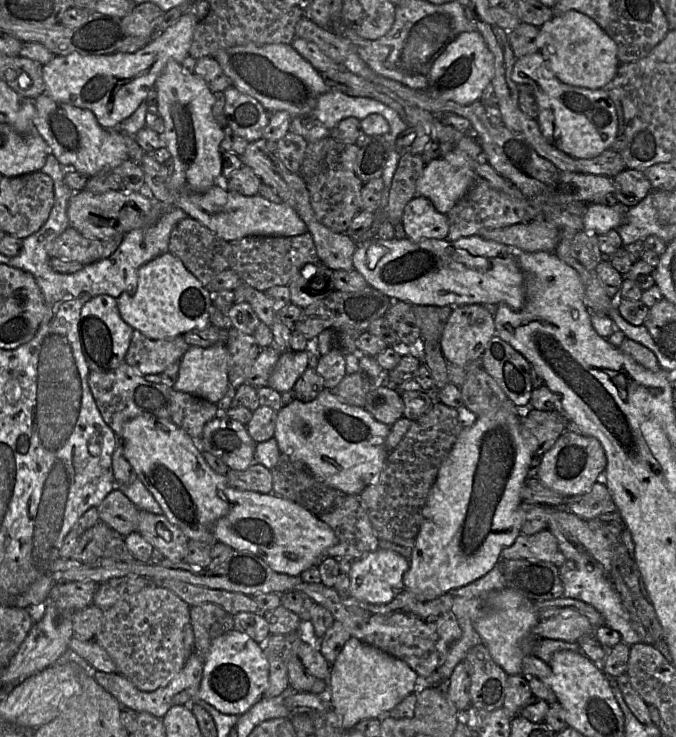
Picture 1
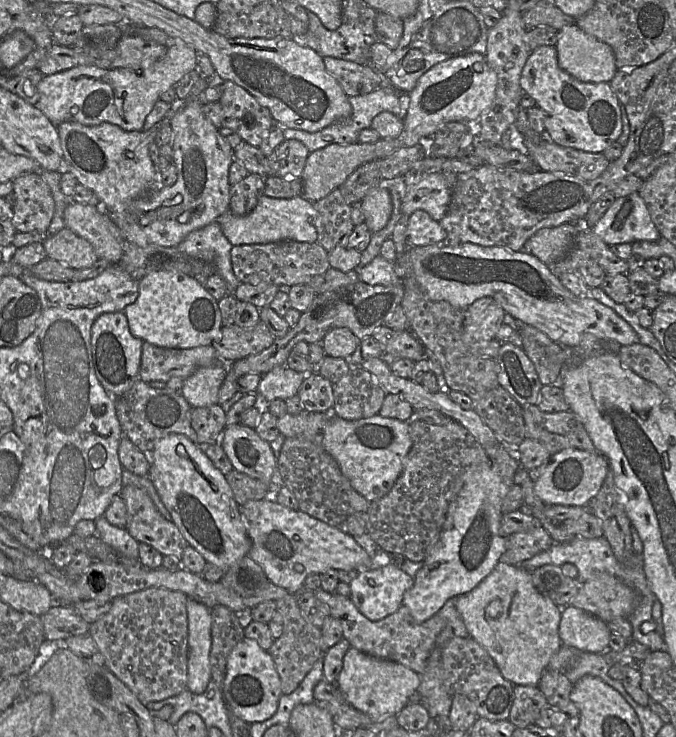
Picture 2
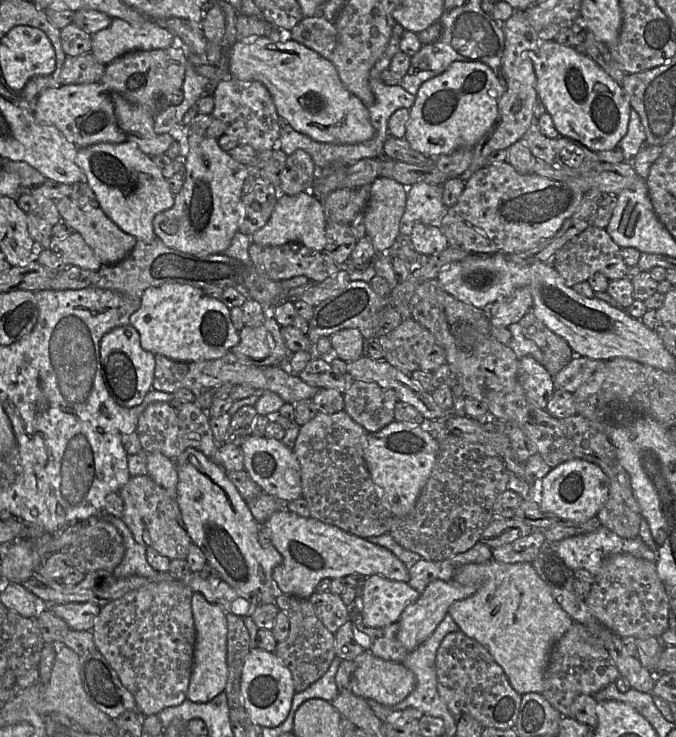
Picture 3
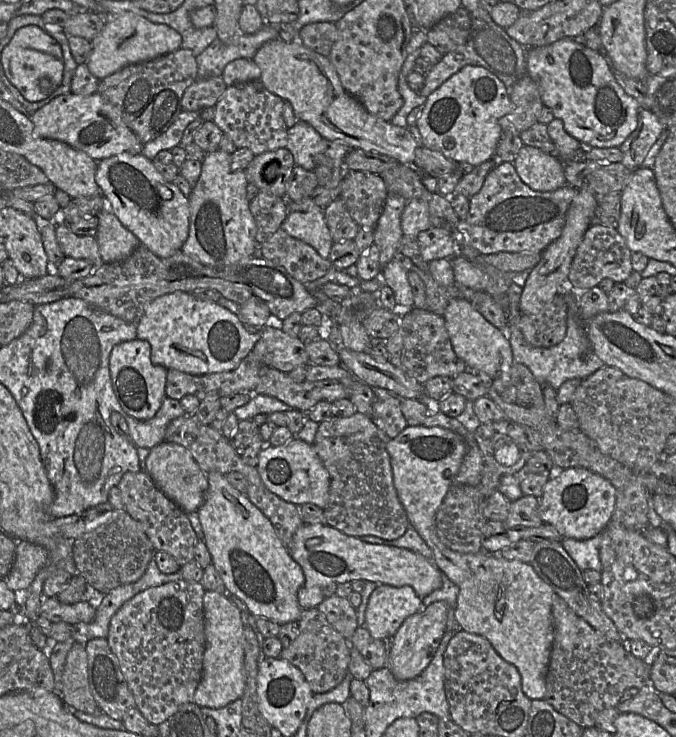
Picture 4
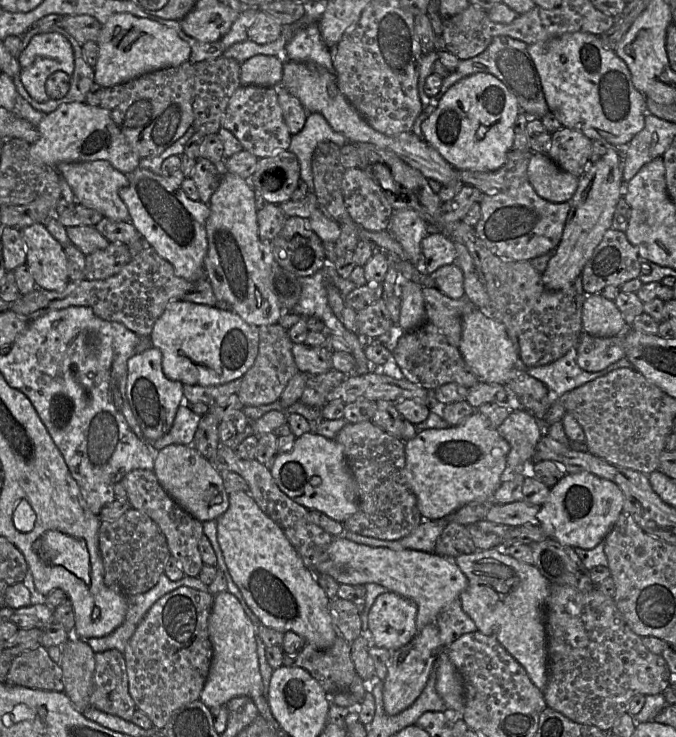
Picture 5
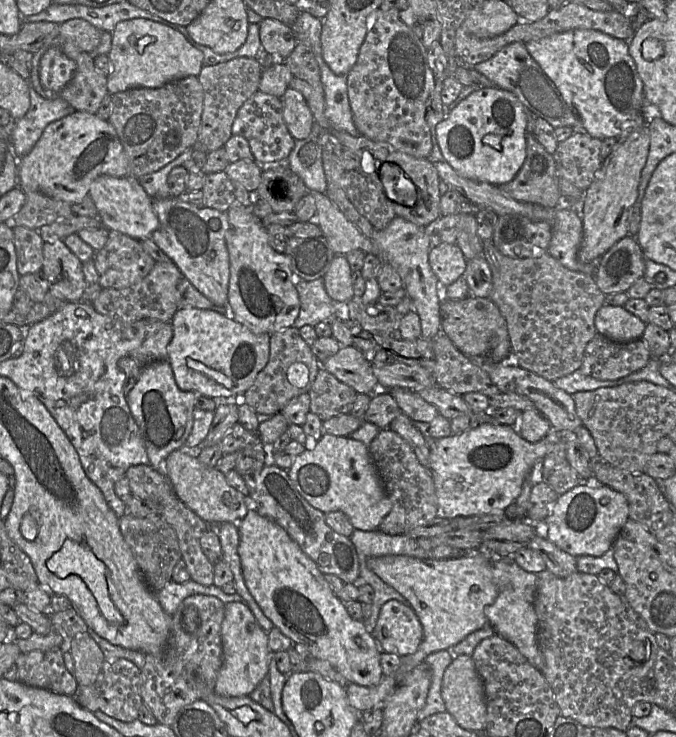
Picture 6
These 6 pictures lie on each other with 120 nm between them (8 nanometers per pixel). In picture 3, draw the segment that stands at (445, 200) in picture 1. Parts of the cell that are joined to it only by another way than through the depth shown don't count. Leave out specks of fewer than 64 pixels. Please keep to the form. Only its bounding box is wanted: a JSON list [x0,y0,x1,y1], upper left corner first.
[401,182,447,227]

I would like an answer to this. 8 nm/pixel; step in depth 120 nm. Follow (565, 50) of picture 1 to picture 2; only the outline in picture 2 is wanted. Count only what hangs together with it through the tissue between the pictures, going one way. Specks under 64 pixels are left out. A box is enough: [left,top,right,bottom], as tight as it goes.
[555,24,618,82]

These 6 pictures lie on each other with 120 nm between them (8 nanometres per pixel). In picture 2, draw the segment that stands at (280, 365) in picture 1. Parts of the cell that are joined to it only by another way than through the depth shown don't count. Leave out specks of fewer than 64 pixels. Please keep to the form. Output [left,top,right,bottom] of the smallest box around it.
[258,366,305,403]

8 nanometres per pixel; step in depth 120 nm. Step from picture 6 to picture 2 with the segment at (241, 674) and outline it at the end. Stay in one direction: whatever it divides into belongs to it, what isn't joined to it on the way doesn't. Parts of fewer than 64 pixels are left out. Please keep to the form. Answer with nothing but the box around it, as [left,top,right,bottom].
[187,598,212,694]

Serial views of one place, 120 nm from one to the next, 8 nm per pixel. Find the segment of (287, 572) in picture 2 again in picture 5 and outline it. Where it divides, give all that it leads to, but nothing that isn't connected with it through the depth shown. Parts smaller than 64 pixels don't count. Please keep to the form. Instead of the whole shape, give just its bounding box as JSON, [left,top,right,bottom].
[315,537,468,630]

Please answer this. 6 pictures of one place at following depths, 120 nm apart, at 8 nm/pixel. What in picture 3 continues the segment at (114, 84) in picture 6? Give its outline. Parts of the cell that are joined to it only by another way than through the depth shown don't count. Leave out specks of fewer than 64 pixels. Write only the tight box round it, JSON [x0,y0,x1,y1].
[91,19,177,65]

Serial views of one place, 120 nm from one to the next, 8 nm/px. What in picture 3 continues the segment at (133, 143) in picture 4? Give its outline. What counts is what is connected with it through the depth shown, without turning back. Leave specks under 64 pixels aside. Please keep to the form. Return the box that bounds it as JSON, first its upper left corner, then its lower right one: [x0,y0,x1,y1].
[34,84,175,157]

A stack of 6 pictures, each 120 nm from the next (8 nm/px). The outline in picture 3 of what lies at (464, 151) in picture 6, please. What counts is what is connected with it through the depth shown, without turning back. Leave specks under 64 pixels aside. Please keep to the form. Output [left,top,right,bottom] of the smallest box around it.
[404,61,503,158]

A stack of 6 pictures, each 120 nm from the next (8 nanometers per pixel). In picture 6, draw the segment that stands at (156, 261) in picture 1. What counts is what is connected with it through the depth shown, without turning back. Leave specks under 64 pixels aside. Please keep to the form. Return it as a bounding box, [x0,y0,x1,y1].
[166,308,270,397]

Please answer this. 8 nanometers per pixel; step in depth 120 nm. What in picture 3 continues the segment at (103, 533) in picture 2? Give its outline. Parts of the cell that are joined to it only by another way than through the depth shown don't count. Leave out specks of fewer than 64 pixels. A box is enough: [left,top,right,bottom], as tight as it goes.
[101,512,159,578]

